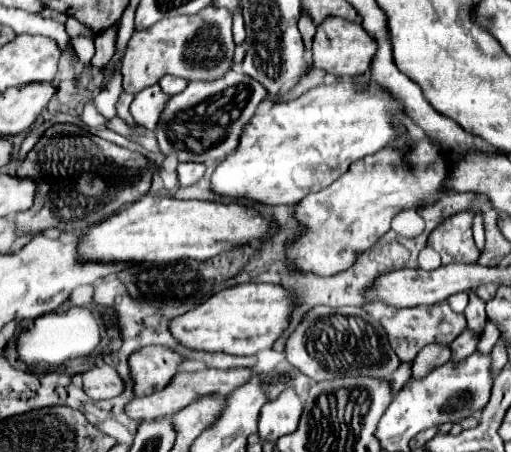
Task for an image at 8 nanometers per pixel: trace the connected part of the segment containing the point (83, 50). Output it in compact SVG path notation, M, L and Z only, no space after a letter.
M73 38L73 48L79 56L79 64L89 64L89 60L93 58L95 54L95 46L93 46L93 40L89 38Z

